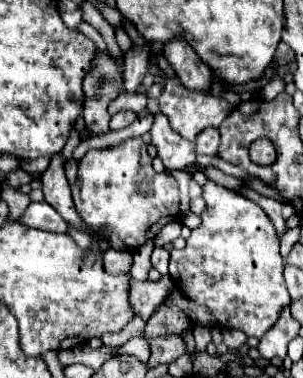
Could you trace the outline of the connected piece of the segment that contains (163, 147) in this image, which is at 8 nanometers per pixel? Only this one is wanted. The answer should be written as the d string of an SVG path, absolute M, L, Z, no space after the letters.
M163 113L153 115L153 127L149 133L151 143L157 149L157 157L161 157L163 165L169 171L195 163L195 143L181 139L181 135L169 127L169 119L165 119Z

